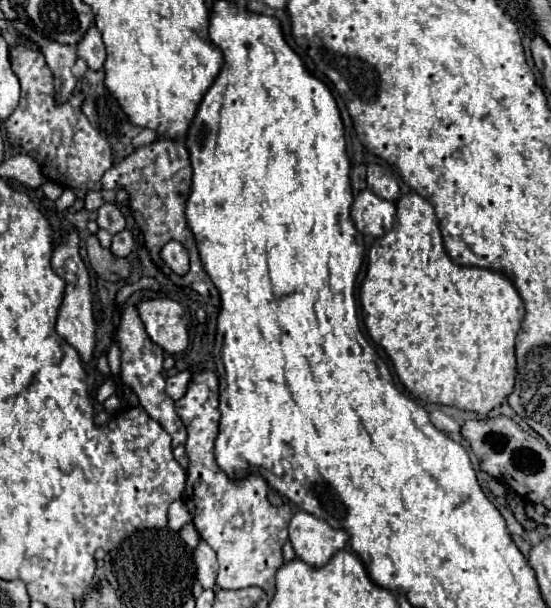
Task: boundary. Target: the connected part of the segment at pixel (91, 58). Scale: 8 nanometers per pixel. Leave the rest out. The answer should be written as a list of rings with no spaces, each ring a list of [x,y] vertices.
[[[90,27],[88,33],[84,35],[84,39],[80,41],[80,45],[78,45],[78,57],[84,59],[92,71],[100,71],[104,67],[106,47],[104,47],[102,37],[100,37],[100,33],[98,33],[96,27]]]

